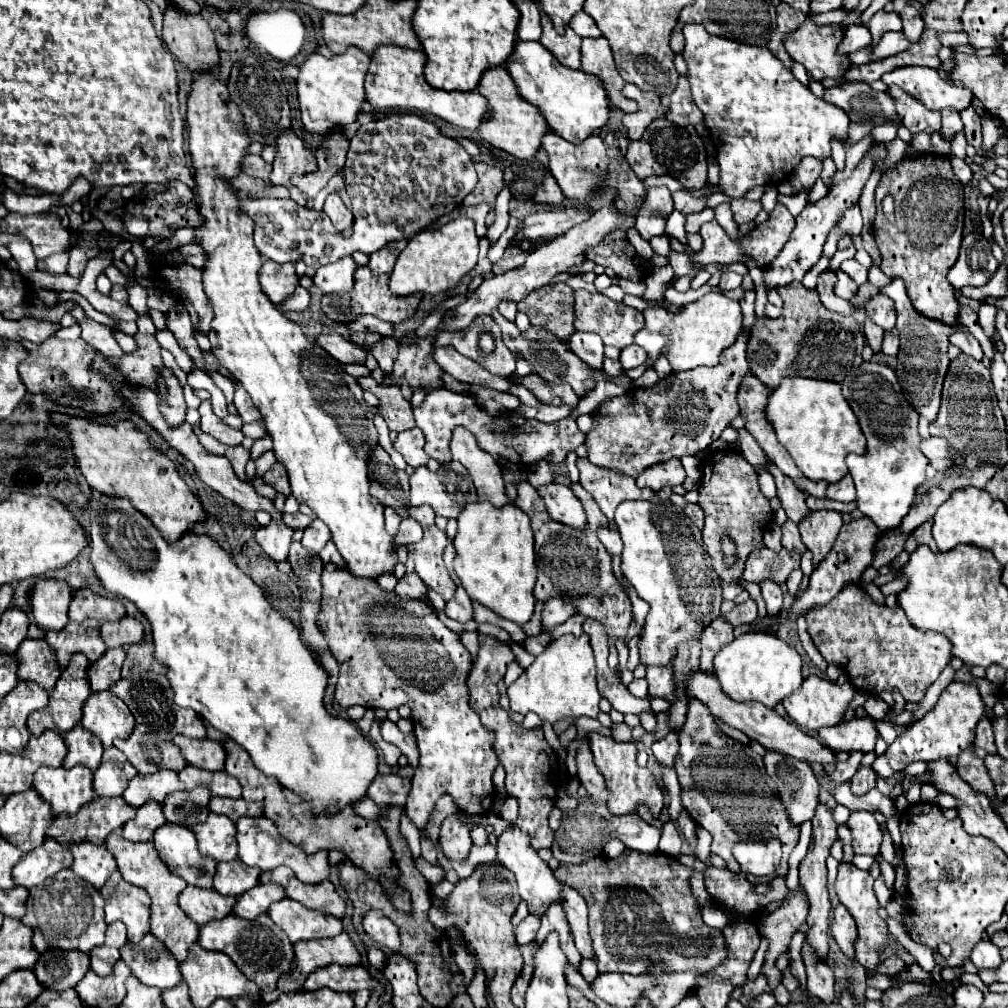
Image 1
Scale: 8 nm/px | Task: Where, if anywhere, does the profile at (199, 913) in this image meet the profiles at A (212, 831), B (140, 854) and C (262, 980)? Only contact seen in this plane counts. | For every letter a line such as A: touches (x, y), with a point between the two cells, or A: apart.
A: apart
B: touches (184, 910)
C: touches (215, 918)

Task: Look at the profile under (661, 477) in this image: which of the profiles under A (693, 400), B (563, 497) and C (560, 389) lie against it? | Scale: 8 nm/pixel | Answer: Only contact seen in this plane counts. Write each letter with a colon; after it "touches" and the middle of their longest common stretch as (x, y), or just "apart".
A: touches (656, 463)
B: apart
C: apart

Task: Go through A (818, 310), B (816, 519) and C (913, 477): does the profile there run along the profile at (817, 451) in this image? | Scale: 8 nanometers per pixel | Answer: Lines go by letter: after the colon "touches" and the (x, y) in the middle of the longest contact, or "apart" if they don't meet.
A: touches (805, 377)
B: apart
C: touches (860, 429)

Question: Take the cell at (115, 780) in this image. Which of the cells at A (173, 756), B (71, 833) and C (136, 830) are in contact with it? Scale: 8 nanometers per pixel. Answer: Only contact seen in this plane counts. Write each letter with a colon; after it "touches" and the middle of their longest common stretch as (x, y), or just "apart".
A: touches (126, 757)
B: touches (109, 797)
C: apart

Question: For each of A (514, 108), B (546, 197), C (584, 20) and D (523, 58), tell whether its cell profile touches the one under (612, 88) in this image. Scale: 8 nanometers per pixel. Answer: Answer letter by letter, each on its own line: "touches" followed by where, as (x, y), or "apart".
A: apart
B: apart
C: touches (591, 37)
D: touches (602, 82)

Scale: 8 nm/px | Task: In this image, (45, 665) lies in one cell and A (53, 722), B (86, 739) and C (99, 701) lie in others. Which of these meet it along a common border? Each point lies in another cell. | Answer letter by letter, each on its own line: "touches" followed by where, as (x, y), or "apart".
A: touches (56, 683)
B: apart
C: apart

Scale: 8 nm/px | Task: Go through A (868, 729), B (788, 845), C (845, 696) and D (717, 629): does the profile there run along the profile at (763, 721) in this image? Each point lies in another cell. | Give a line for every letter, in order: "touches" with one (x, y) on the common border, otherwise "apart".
A: touches (826, 744)
B: touches (703, 704)
C: touches (792, 721)
D: touches (705, 670)

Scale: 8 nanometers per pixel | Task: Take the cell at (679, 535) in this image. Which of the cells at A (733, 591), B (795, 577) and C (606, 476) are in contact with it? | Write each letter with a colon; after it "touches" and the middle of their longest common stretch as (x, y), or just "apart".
A: touches (721, 590)
B: apart
C: touches (630, 499)

